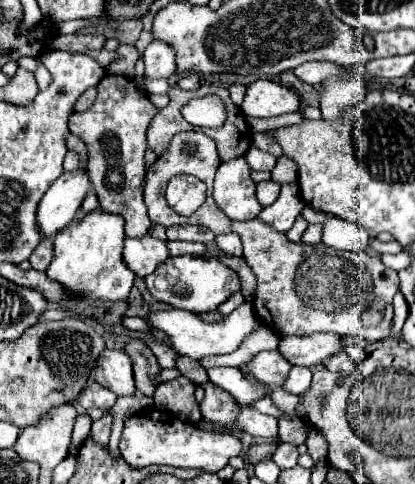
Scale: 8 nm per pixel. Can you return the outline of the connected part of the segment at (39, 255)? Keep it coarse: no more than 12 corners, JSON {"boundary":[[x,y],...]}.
{"boundary":[[44,239],[34,253],[30,263],[38,271],[46,271],[54,245],[52,239]]}

